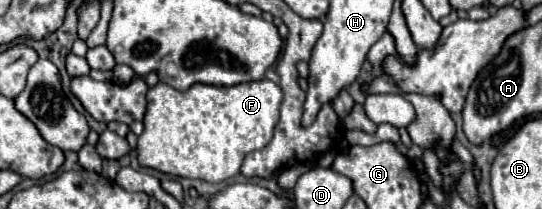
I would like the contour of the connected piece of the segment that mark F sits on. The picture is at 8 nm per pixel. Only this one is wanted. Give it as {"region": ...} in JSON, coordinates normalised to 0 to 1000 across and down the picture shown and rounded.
{"region":[[[483,378],[443,397],[428,416],[362,397],[343,435],[325,435],[306,397],[273,426],[273,531],[266,550],[266,636],[255,656],[255,780],[321,847],[371,856],[384,876],[410,876],[443,828],[446,770],[458,732],[483,713],[502,665],[513,589],[520,435],[509,397]]]}

